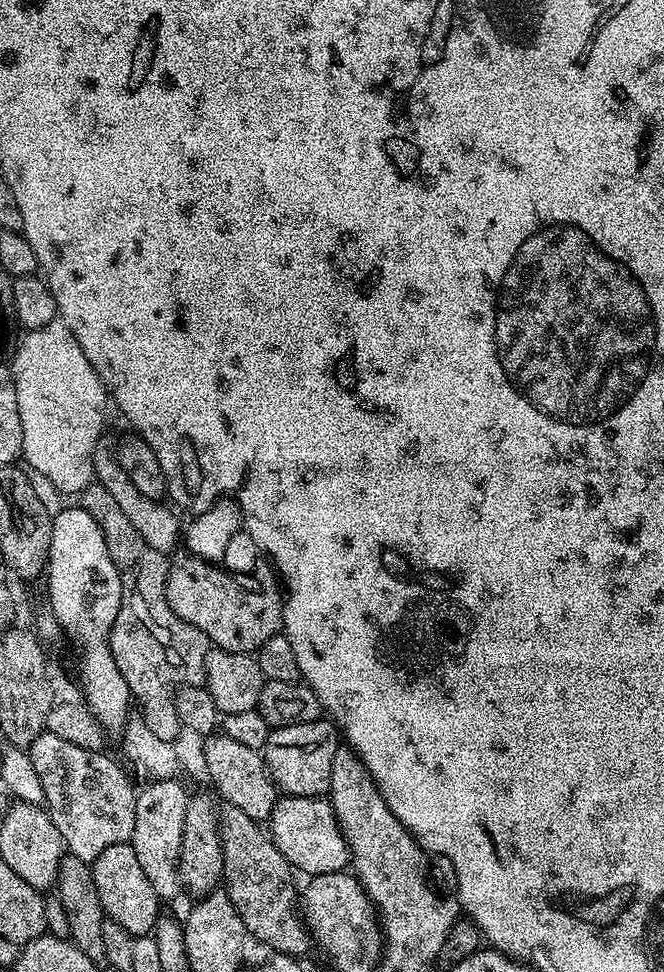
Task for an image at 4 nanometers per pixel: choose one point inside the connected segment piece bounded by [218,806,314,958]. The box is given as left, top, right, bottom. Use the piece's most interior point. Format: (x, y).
(257, 878)

